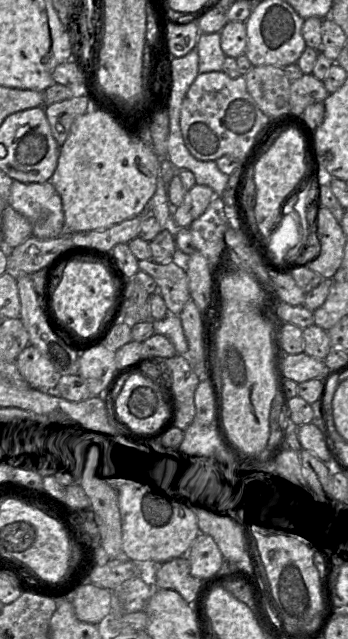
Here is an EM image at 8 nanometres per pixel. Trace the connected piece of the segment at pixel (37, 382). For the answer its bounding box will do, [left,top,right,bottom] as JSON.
[17,344,62,392]

